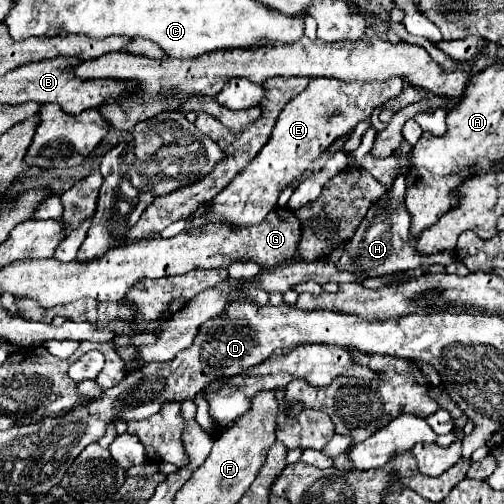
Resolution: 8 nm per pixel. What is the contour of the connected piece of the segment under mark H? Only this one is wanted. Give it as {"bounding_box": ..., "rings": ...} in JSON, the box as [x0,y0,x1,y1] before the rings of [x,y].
{"bounding_box":[337,175,457,277],"rings":[[[399,175],[393,181],[391,191],[387,193],[387,201],[383,201],[383,205],[379,205],[379,209],[369,209],[365,219],[359,223],[357,231],[353,233],[353,237],[349,241],[345,241],[343,253],[337,261],[339,271],[359,273],[359,275],[367,275],[367,277],[383,277],[389,273],[393,275],[393,273],[401,273],[401,271],[423,267],[423,265],[425,267],[433,265],[433,263],[449,265],[449,263],[457,261],[455,253],[450,250],[430,255],[421,255],[415,251],[411,235],[409,235],[411,217],[407,217],[407,209],[403,209],[403,193],[407,193],[405,177]]]}

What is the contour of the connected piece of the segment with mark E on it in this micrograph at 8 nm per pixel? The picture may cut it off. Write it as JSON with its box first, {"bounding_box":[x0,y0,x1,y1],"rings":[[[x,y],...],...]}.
{"bounding_box":[191,77,403,229],"rings":[[[317,77],[309,81],[303,93],[293,97],[287,107],[277,117],[275,129],[267,145],[257,153],[257,157],[213,199],[211,209],[191,219],[191,227],[197,229],[209,221],[229,221],[235,227],[249,227],[261,223],[267,213],[277,207],[277,197],[281,191],[293,183],[299,183],[303,173],[311,169],[311,163],[339,137],[349,135],[357,123],[371,117],[373,109],[397,97],[403,91],[403,81],[367,81],[367,83],[347,83],[347,81],[323,81]]]}

